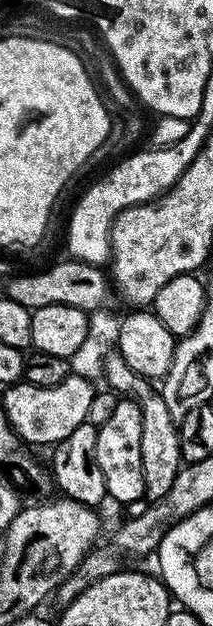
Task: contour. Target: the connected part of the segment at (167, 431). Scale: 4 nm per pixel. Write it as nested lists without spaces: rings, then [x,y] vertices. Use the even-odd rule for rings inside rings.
[[[112,350],[112,353],[104,360],[104,376],[114,391],[120,392],[121,397],[137,401],[142,410],[142,482],[144,483],[144,494],[149,501],[160,500],[174,486],[174,478],[178,478],[182,467],[182,450],[180,449],[180,426],[170,414],[164,399],[158,395],[153,381],[144,376],[139,376],[130,366],[126,366],[126,358],[122,358],[119,351]]]

